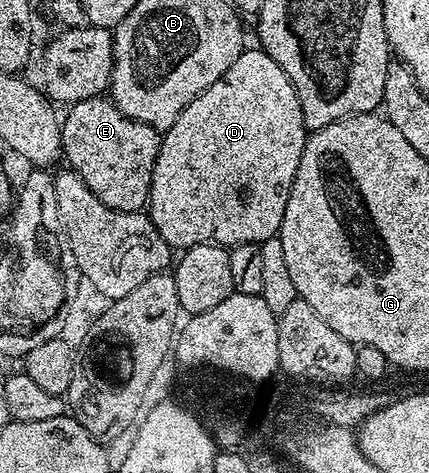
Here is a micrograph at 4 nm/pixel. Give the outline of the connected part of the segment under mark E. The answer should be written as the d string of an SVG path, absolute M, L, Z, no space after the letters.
M103 95L91 96L71 105L63 113L60 146L67 167L80 175L82 182L106 206L119 212L139 212L148 203L152 167L160 149L161 133L138 122Z

